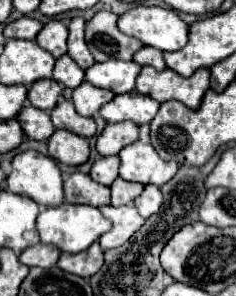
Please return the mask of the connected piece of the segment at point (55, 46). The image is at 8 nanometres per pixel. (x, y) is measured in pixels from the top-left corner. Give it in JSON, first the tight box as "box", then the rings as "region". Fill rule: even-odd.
{"box":[36,20,68,58],"region":[[[50,20],[50,22],[40,30],[40,34],[38,34],[38,38],[36,38],[36,42],[38,42],[44,50],[48,50],[54,58],[60,58],[60,56],[64,56],[64,54],[68,52],[66,40],[68,40],[68,28],[66,28],[62,22],[58,22],[58,20]]]}

